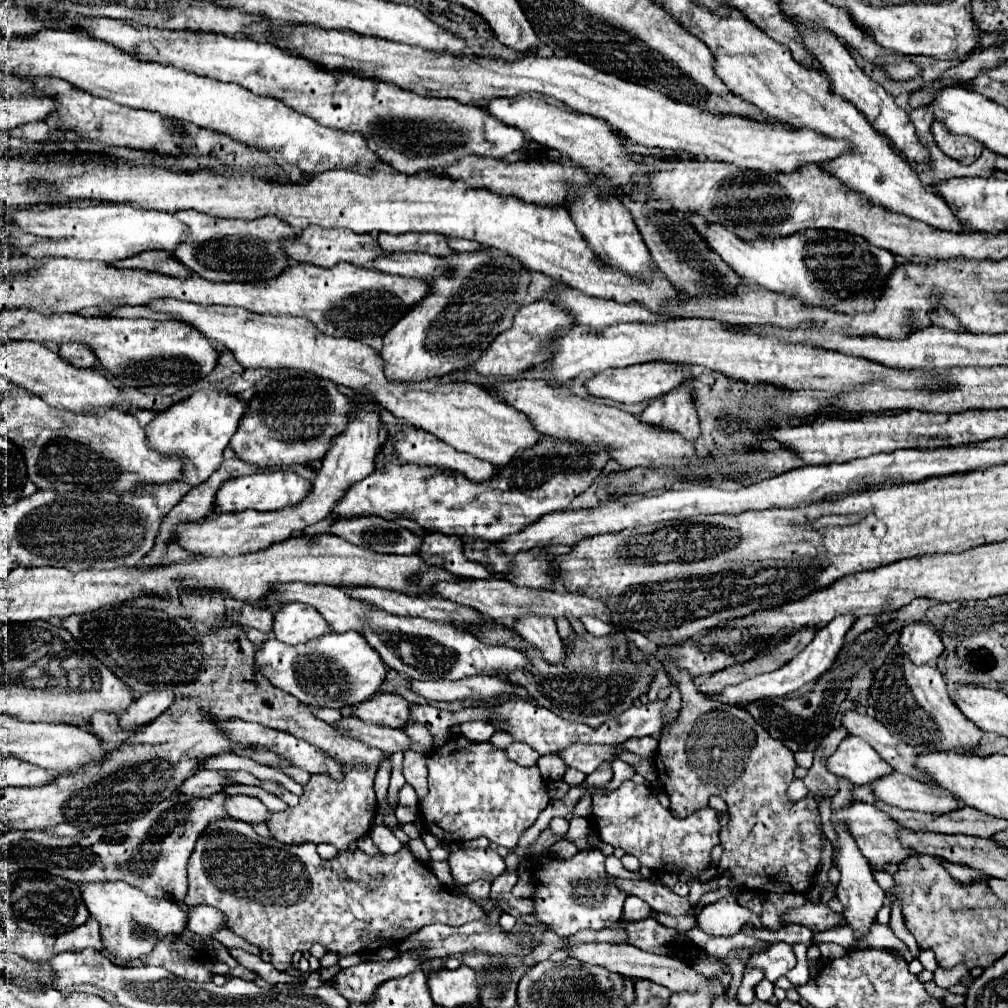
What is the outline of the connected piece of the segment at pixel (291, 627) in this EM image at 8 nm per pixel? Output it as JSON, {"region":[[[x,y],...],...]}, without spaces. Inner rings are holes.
{"region":[[[286,604],[274,614],[274,638],[286,644],[302,644],[312,638],[320,638],[330,632],[330,626],[308,604]]]}

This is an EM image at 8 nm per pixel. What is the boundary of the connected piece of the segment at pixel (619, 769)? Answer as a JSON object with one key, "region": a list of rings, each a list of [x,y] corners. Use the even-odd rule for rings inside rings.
{"region":[[[612,760],[612,768],[614,768],[612,782],[608,786],[604,786],[604,788],[596,788],[594,792],[612,792],[614,788],[618,788],[618,784],[622,784],[624,780],[628,780],[628,778],[632,778],[636,774],[634,768],[630,764],[626,764],[626,762],[622,762],[622,760]]]}

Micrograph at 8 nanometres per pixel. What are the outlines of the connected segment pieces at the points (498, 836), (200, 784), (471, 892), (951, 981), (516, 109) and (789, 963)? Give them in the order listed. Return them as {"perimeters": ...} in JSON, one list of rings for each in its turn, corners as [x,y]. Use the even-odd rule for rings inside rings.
{"perimeters":[[[[462,734],[452,736],[444,746],[432,750],[426,758],[428,768],[428,794],[418,800],[420,814],[426,822],[426,826],[440,834],[438,840],[442,842],[468,842],[476,840],[480,836],[488,838],[490,842],[504,846],[508,850],[516,848],[518,838],[524,830],[528,830],[540,816],[540,812],[548,806],[548,786],[542,780],[538,766],[522,768],[520,764],[508,760],[504,750],[494,748],[490,742],[470,742]]],[[[198,770],[196,776],[190,776],[182,788],[178,788],[178,794],[194,796],[194,798],[206,798],[220,790],[220,782],[228,780],[224,770]]],[[[476,880],[476,882],[472,882],[472,884],[468,884],[466,888],[464,888],[464,896],[474,896],[474,898],[484,898],[484,896],[488,896],[490,894],[490,886],[492,886],[492,882],[490,880]]],[[[964,964],[954,966],[954,968],[950,968],[950,970],[936,968],[936,972],[934,972],[934,982],[936,982],[936,986],[940,986],[940,988],[952,988],[954,984],[958,984],[958,980],[962,980],[962,976],[968,976],[968,974],[970,974],[970,970],[968,970]]],[[[524,92],[514,98],[490,100],[484,108],[504,124],[522,130],[526,138],[550,150],[556,150],[560,156],[572,160],[574,164],[584,164],[582,168],[594,168],[594,172],[604,172],[604,176],[610,176],[610,180],[614,180],[614,188],[640,184],[644,176],[650,174],[646,162],[634,158],[634,154],[626,150],[626,144],[622,142],[622,134],[618,130],[610,128],[610,124],[606,124],[604,120],[576,112],[550,96]]],[[[774,944],[768,948],[768,952],[760,954],[760,956],[752,956],[748,960],[748,964],[758,966],[764,970],[766,978],[774,984],[780,976],[784,976],[788,970],[792,970],[796,966],[797,958],[790,948],[790,944]]]]}

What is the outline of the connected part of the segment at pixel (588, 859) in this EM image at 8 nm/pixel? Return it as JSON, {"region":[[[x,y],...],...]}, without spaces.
{"region":[[[598,848],[580,850],[574,858],[548,858],[544,866],[532,870],[534,878],[534,906],[536,920],[550,926],[558,936],[572,936],[578,930],[610,928],[622,918],[623,905],[628,895],[614,886],[614,878],[604,868],[606,856]]]}

